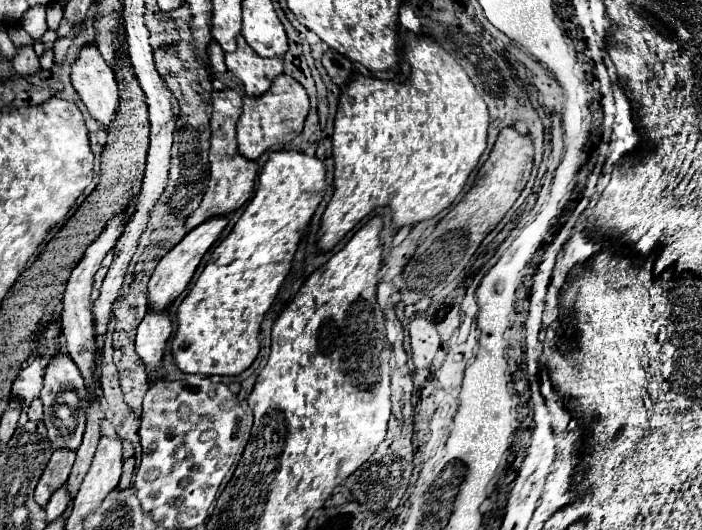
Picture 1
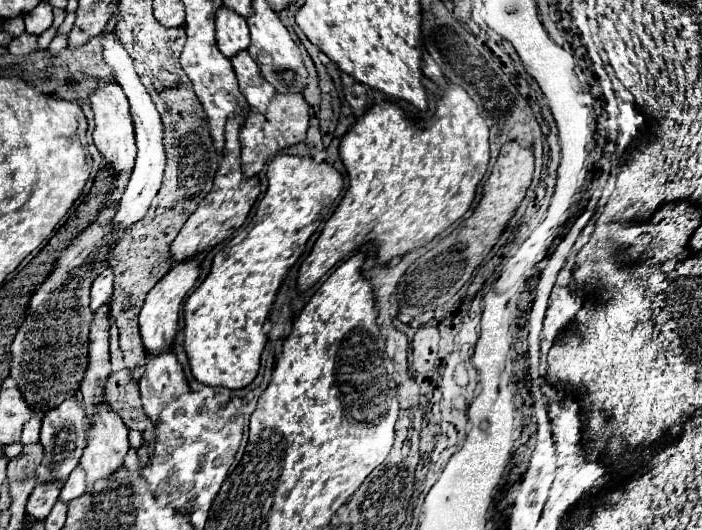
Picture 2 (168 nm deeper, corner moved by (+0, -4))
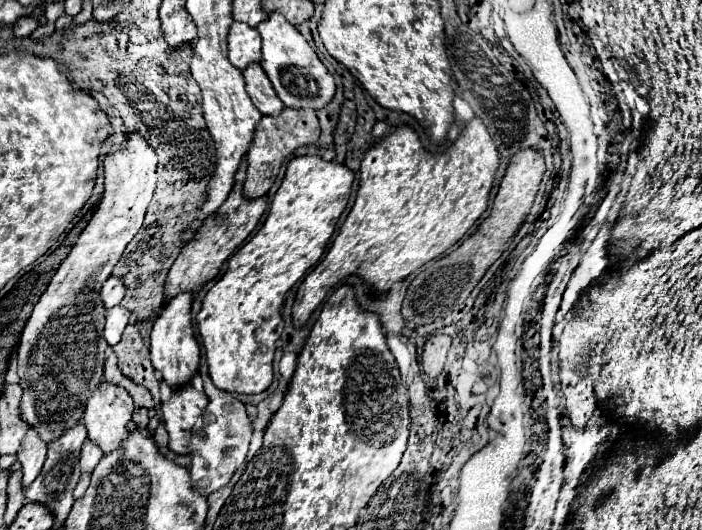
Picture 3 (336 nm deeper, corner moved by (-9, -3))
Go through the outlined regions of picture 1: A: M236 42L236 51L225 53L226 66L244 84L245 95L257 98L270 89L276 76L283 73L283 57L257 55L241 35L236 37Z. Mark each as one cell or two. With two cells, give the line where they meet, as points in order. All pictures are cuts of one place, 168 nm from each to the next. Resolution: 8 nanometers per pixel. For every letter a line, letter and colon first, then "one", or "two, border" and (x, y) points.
A: one

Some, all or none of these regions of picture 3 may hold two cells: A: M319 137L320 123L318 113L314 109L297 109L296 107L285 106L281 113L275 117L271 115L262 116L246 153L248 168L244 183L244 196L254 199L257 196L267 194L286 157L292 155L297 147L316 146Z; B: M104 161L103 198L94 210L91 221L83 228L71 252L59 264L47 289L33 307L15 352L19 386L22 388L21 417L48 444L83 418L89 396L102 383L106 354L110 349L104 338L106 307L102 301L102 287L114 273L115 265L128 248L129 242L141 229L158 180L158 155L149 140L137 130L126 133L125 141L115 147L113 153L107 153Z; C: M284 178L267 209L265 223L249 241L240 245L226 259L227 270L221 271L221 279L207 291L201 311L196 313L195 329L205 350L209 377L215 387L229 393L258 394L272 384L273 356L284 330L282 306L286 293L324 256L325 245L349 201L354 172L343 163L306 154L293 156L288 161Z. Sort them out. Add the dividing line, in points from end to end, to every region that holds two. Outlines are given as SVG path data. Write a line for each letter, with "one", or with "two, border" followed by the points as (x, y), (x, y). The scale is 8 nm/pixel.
A: one
B: one
C: one

